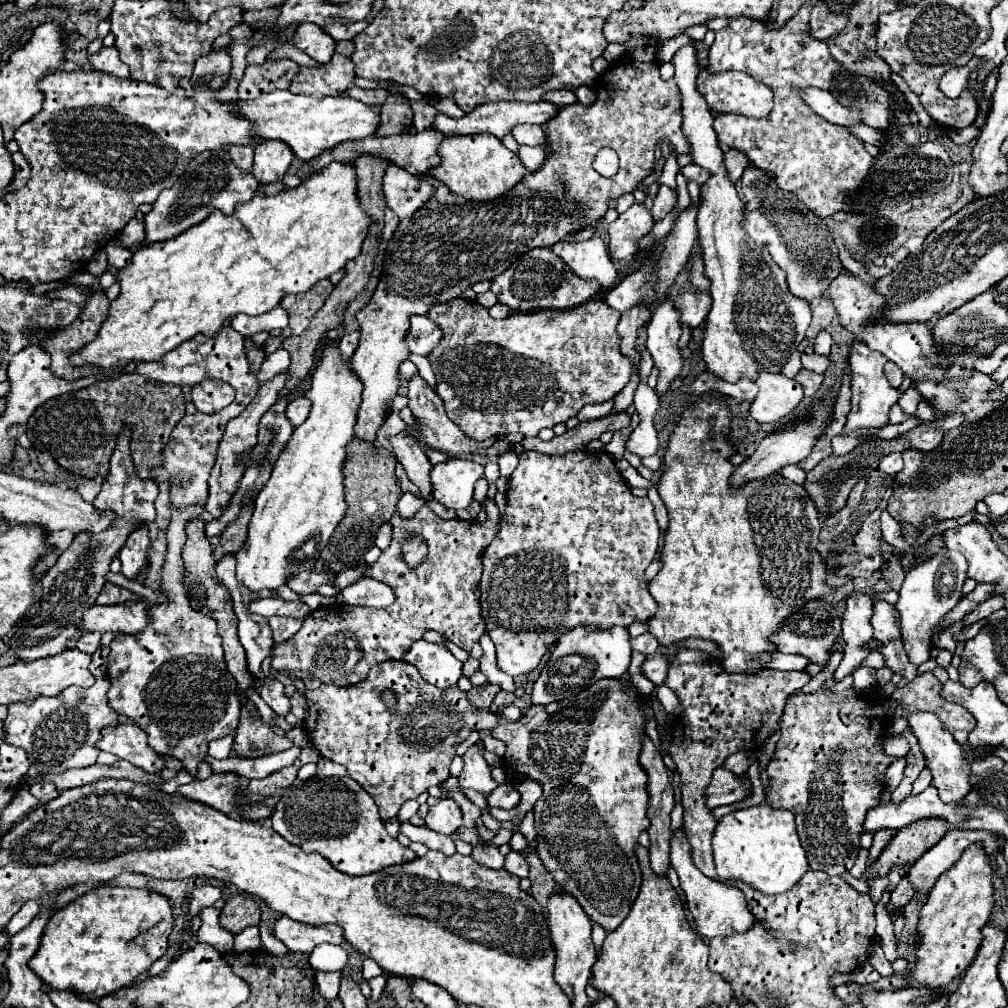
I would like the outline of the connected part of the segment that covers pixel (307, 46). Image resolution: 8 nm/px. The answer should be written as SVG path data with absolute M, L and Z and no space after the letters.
M301 24L295 30L293 44L319 64L327 64L335 52L335 40L315 24Z

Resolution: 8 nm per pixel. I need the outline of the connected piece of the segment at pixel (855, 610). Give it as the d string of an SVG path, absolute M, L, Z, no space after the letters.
M851 592L845 602L845 612L841 616L841 638L845 640L845 656L835 672L835 678L853 674L855 668L867 658L869 650L863 648L869 640L873 640L873 630L869 624L873 610L873 598L867 592Z

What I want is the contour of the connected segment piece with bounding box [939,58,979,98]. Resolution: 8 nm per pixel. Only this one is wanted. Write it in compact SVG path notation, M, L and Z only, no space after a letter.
M973 58L967 66L961 68L953 68L947 74L943 74L943 78L939 80L939 90L947 96L947 98L957 98L963 88L967 86L967 78L971 74L971 70L975 70L975 66L979 66L979 58Z

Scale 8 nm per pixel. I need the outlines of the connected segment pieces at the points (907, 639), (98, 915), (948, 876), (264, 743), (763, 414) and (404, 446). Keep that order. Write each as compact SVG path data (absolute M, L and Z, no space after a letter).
M945 548L905 572L905 580L899 590L899 600L895 608L899 612L901 638L903 638L903 646L911 664L919 666L929 660L929 650L931 650L929 638L931 638L933 626L951 608L955 608L955 604L961 598L961 586L965 578L967 578L967 560L963 558L963 554L945 550Z
M97 886L53 914L29 966L53 990L71 990L83 1000L99 1000L123 986L133 984L141 972L147 972L151 964L167 952L173 924L173 910L163 894L141 888Z
M975 842L975 846L969 846L963 856L939 876L937 884L929 892L927 904L919 912L921 942L917 946L917 962L913 974L909 978L921 986L939 988L947 986L955 976L963 974L981 946L981 928L987 924L991 910L993 866L983 846Z
M251 698L241 700L241 718L235 730L235 740L231 748L231 756L239 758L259 758L289 750L293 746L285 736L277 736L267 722L261 720L261 714L251 702Z
M763 372L757 378L759 394L751 402L749 414L759 424L777 422L789 416L803 400L803 388L783 374Z
M399 432L391 436L389 442L393 446L393 454L397 462L403 466L409 480L419 486L423 498L429 498L431 496L431 482L429 482L431 462L427 454L419 448L419 444L407 432Z

